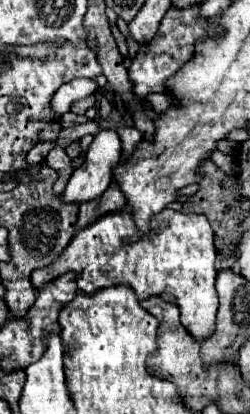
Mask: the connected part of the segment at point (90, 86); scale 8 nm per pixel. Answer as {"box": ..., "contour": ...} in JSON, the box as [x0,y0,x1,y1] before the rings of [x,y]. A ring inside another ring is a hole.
{"box":[51,78,99,116],"contour":[[[75,78],[75,80],[71,80],[69,84],[61,86],[57,90],[57,94],[53,96],[53,102],[51,102],[53,112],[57,116],[63,116],[65,112],[69,112],[71,102],[75,102],[79,98],[85,98],[89,94],[95,94],[97,88],[99,88],[97,82],[95,80],[89,80],[89,78]]]}

